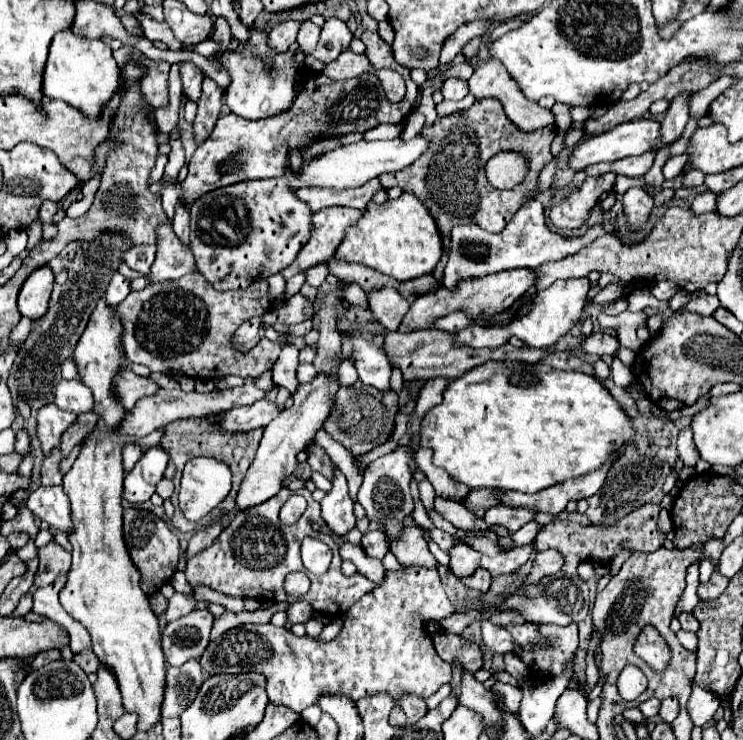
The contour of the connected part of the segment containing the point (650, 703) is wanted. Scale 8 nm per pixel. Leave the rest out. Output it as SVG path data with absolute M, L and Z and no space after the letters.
M651 698L644 703L641 703L638 708L642 711L643 715L650 719L656 715L658 715L659 707L661 705L661 701L657 698Z

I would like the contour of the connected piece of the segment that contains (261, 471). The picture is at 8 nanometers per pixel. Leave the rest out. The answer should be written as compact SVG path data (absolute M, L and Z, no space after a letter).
M317 375L311 383L305 383L297 389L297 393L293 395L295 403L291 409L283 409L263 431L263 439L259 443L257 449L257 457L251 463L239 495L237 495L237 509L247 509L253 505L259 505L263 501L267 501L269 497L277 495L277 491L281 489L281 483L287 475L291 475L297 467L297 453L305 449L307 441L311 441L317 433L317 429L325 423L329 409L331 409L331 397L337 393L339 383L337 383L337 375L333 375L331 379L327 379L327 375Z

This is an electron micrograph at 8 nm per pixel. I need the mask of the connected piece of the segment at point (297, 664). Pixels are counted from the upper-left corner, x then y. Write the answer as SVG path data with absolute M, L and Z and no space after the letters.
M403 567L403 569L397 571L397 573L387 573L383 585L379 585L379 587L375 587L371 593L363 595L363 599L359 599L359 603L355 603L355 605L353 605L353 607L343 615L343 627L341 627L341 631L339 631L339 635L337 635L333 641L329 641L329 643L315 641L315 639L309 637L309 635L305 635L305 637L297 637L297 635L293 635L291 631L287 631L285 627L275 627L275 625L271 625L271 623L267 623L267 625L241 625L241 635L231 635L231 641L209 643L207 649L205 649L205 653L201 655L199 663L201 663L203 673L205 673L207 677L211 677L211 675L221 675L221 673L227 673L227 675L249 673L249 671L263 673L263 675L267 677L269 703L285 705L285 707L293 709L295 713L301 713L305 707L313 705L313 703L317 701L317 697L323 695L323 693L343 693L343 695L349 695L353 701L357 701L357 699L361 699L363 695L371 695L371 693L375 693L375 691L391 691L391 695L403 695L403 691L415 691L415 695L427 699L427 697L433 695L441 685L445 685L445 683L451 681L451 665L449 665L447 661L439 659L439 655L435 653L435 647L433 647L433 643L431 643L431 637L429 637L429 633L425 631L425 625L421 625L421 621L423 621L423 619L441 620L447 617L447 615L451 615L451 613L453 613L453 611L451 611L451 603L449 603L445 591L443 591L443 587L441 587L441 581L439 581L439 573L437 573L437 569L425 569L425 567Z

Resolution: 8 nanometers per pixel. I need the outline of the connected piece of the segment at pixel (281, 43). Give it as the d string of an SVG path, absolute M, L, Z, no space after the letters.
M287 21L287 23L281 23L281 25L273 27L267 35L269 49L275 51L275 53L287 51L289 45L295 41L297 31L299 31L299 21Z

